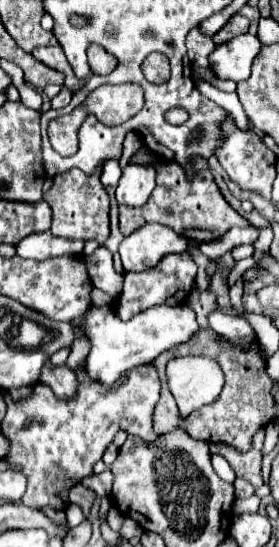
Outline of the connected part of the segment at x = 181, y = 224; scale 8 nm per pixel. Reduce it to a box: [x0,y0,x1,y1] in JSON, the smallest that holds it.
[120,162,252,242]

